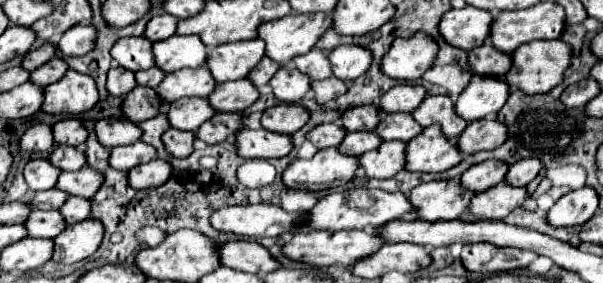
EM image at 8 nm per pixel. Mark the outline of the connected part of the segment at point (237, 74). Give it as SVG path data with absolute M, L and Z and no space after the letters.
M262 39L236 41L218 45L208 53L206 67L218 83L236 81L246 77L266 55L266 45Z

